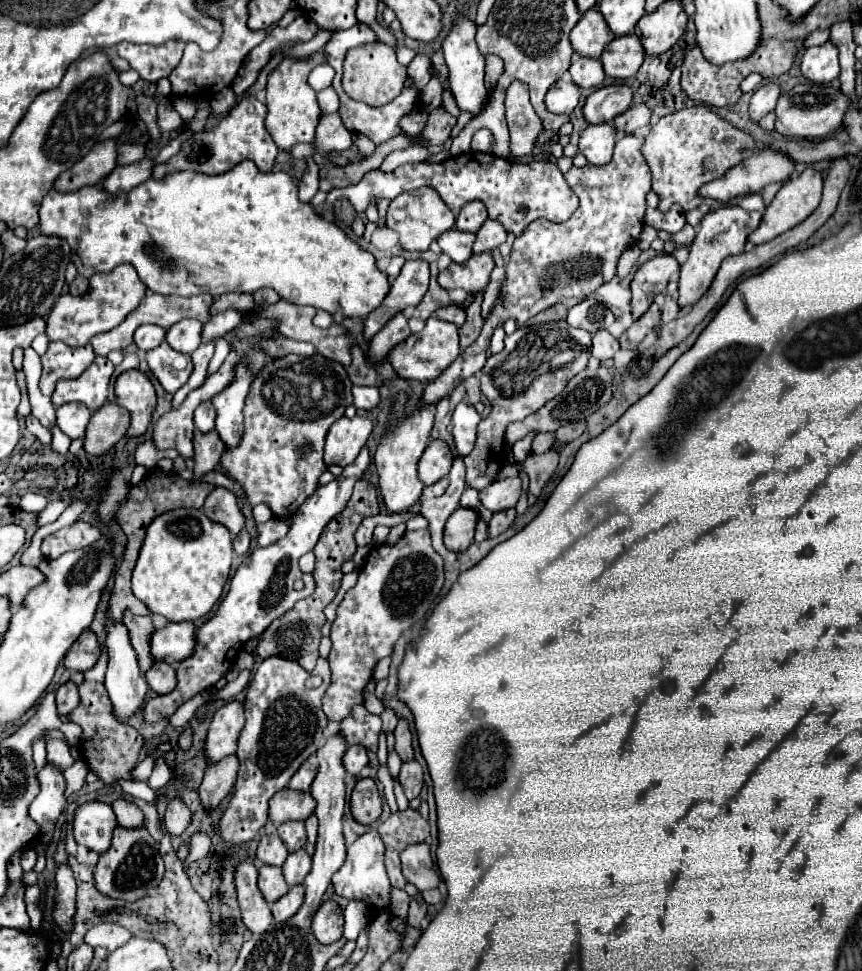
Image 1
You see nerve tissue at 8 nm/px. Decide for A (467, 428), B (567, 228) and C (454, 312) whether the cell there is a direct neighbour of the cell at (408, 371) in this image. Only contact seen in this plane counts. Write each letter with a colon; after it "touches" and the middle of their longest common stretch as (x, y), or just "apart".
A: apart
B: touches (444, 370)
C: touches (445, 321)

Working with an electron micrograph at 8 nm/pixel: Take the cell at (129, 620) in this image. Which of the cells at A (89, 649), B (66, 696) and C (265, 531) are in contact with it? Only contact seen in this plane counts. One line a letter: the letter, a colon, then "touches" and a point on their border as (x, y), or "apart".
A: apart
B: apart
C: apart

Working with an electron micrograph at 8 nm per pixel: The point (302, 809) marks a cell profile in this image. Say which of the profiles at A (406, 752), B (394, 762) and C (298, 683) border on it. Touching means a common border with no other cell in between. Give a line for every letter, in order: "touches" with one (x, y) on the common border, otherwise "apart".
A: apart
B: apart
C: touches (270, 798)

